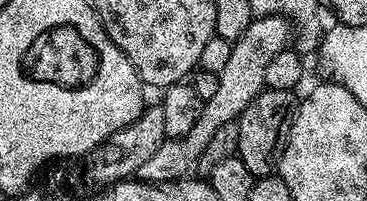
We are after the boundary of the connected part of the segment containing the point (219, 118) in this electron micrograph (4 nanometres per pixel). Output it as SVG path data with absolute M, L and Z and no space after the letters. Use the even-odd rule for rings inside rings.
M259 16L250 22L241 37L232 41L233 49L219 74L221 78L219 90L215 90L215 94L202 103L201 113L195 126L191 126L186 136L166 138L159 146L159 150L155 150L155 154L151 154L147 162L143 162L139 173L140 179L161 184L164 180L179 180L192 173L189 171L200 161L203 150L207 150L207 142L211 142L216 131L227 122L237 121L243 110L247 110L247 106L255 102L257 95L265 88L267 62L271 62L275 54L290 47L289 27L291 27L290 21L283 16Z

